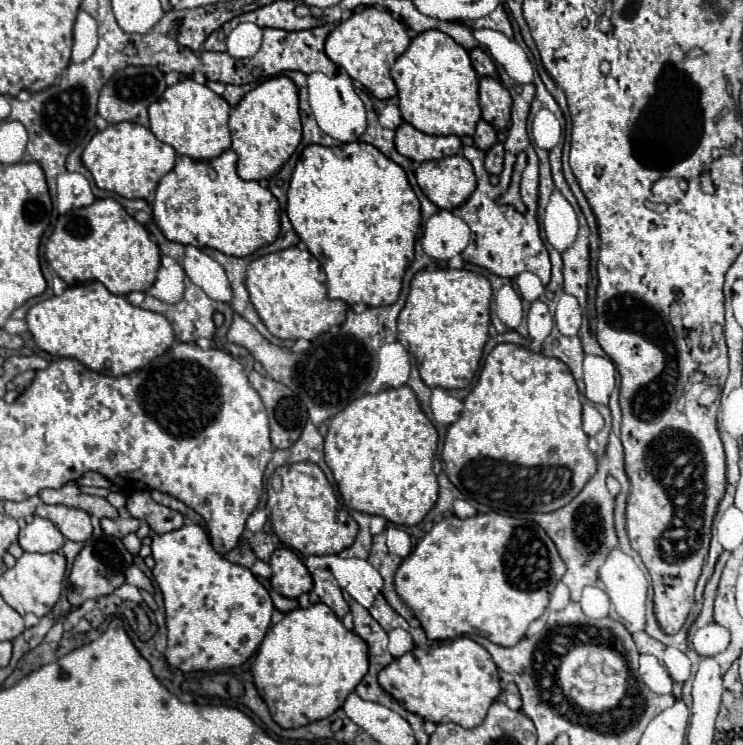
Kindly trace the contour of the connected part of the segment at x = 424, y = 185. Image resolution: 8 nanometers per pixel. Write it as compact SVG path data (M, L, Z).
M463 155L419 163L415 179L421 191L439 207L453 211L465 203L477 187L471 163Z

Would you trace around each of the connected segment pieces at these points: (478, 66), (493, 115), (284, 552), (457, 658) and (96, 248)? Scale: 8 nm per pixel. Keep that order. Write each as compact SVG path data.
M475 47L473 51L469 51L469 57L471 57L471 63L473 63L479 77L495 77L495 73L497 73L495 63L483 49Z
M497 79L479 81L479 105L483 121L491 123L497 131L503 131L511 121L511 95Z
M279 547L273 551L269 561L273 575L271 575L271 587L283 595L297 599L301 593L309 593L313 587L313 579L305 567L305 563L299 559L299 555L289 547Z
M459 637L429 649L415 647L379 673L379 685L393 695L403 709L433 723L453 721L465 729L481 725L487 709L501 693L495 661L487 649L469 637Z
M97 199L89 207L81 207L71 211L69 215L59 217L47 245L45 257L53 271L67 283L77 285L85 281L101 281L111 293L127 295L131 291L147 291L155 281L159 269L159 247L149 239L149 233L141 223L137 223L115 199Z

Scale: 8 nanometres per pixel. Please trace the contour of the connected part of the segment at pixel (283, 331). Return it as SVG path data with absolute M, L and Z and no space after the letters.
M289 247L251 261L247 267L245 287L261 321L269 333L279 339L295 341L303 337L311 341L317 335L329 331L329 327L341 325L345 321L347 303L327 297L321 263L307 249L303 251L299 247Z

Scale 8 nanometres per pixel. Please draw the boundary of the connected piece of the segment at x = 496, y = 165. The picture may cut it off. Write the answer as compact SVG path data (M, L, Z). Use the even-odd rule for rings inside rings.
M495 143L495 147L491 147L491 151L487 151L485 157L485 169L491 175L499 175L503 171L503 157L505 157L505 149L501 143Z

